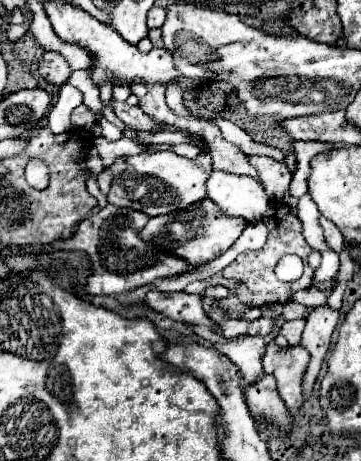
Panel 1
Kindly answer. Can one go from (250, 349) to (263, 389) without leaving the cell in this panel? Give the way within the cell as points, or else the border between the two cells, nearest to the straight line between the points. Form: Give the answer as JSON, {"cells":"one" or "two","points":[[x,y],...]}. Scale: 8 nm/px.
{"cells":"two","points":[[240,374],[243,376],[243,379],[248,384],[253,384],[255,381],[261,379],[261,375],[264,373]]}

